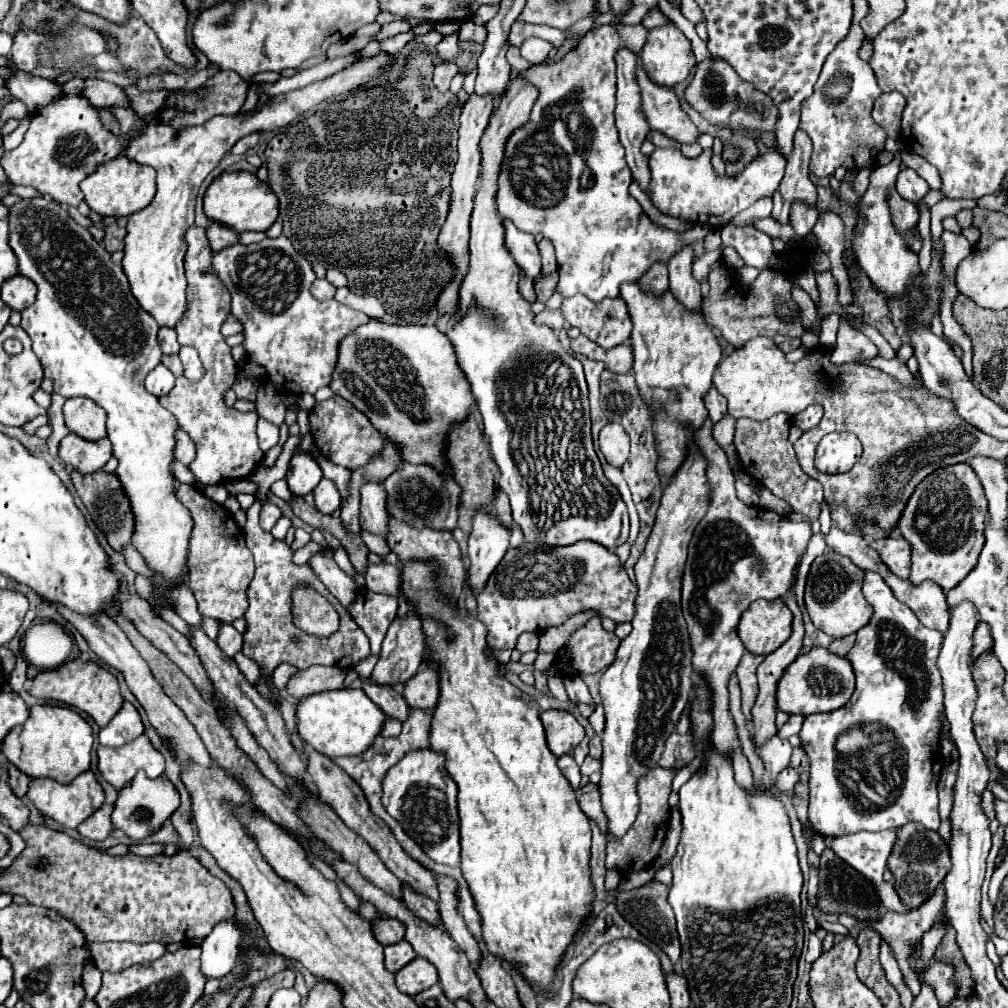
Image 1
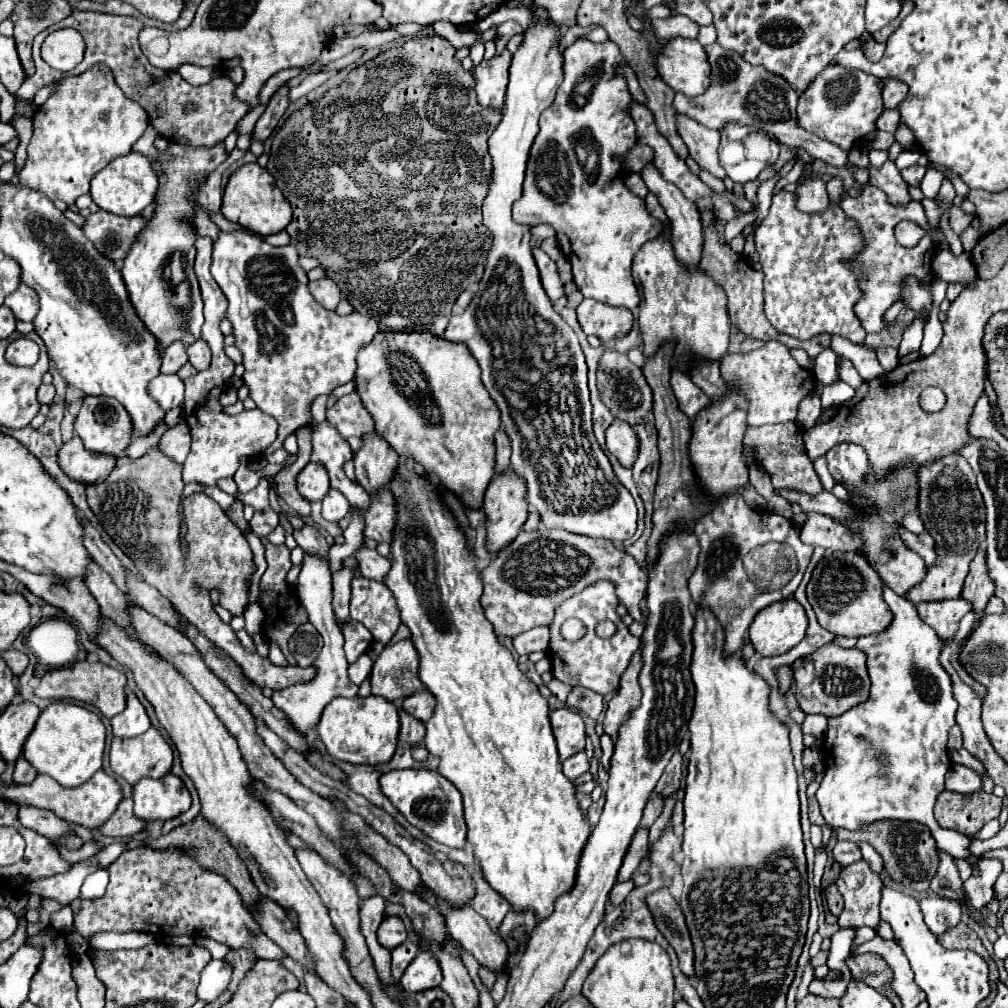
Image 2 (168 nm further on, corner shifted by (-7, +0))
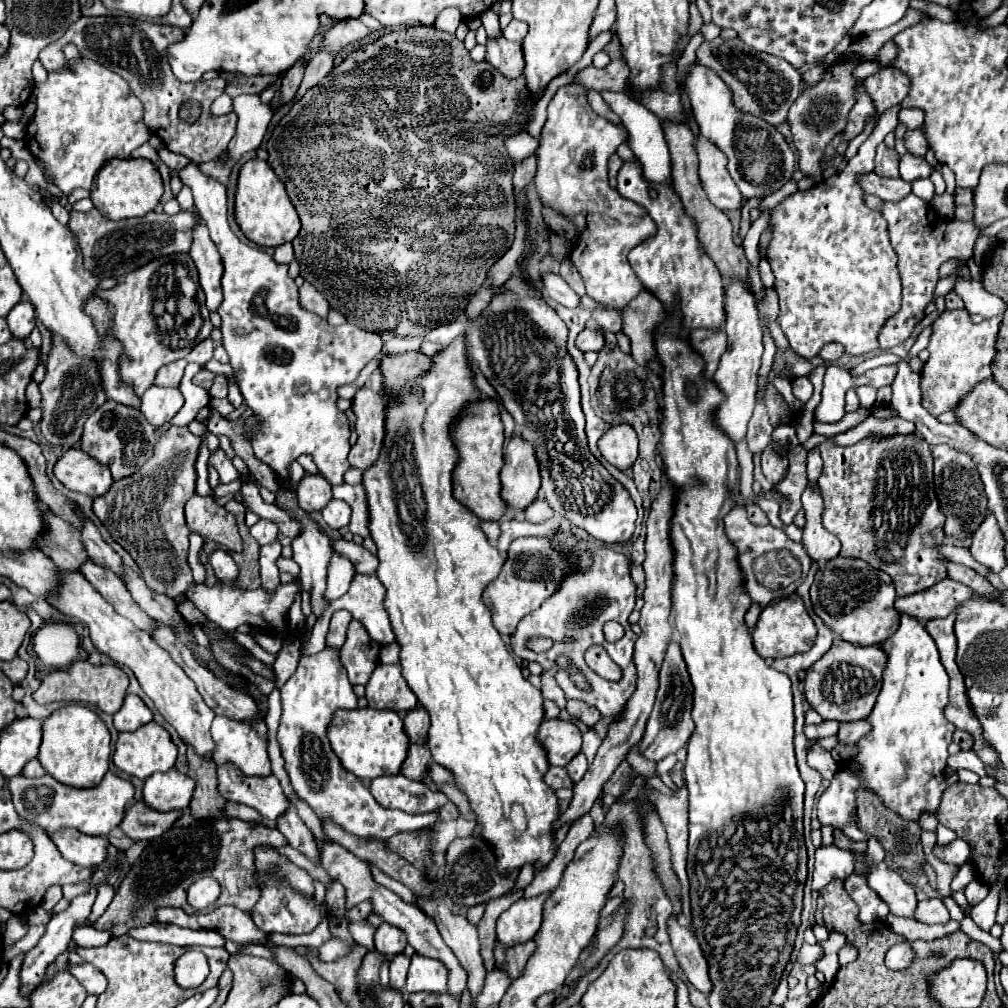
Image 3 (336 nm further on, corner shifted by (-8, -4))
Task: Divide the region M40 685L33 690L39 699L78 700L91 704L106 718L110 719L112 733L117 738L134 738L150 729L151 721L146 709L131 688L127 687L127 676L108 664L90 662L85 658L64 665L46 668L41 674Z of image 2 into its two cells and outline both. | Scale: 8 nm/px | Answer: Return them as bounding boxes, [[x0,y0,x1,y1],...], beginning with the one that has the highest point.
[[33,657,127,719],[110,688,151,738]]

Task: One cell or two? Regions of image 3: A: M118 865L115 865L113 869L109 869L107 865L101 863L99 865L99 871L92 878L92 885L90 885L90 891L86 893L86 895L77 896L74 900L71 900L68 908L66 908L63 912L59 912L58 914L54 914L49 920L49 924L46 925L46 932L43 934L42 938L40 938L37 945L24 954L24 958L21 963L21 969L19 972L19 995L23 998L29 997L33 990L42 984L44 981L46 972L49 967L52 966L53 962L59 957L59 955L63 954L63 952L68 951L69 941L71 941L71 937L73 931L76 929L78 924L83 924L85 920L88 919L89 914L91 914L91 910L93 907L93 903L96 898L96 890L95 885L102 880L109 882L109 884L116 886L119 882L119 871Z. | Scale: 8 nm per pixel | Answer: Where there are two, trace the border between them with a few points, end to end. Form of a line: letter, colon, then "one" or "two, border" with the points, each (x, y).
A: one

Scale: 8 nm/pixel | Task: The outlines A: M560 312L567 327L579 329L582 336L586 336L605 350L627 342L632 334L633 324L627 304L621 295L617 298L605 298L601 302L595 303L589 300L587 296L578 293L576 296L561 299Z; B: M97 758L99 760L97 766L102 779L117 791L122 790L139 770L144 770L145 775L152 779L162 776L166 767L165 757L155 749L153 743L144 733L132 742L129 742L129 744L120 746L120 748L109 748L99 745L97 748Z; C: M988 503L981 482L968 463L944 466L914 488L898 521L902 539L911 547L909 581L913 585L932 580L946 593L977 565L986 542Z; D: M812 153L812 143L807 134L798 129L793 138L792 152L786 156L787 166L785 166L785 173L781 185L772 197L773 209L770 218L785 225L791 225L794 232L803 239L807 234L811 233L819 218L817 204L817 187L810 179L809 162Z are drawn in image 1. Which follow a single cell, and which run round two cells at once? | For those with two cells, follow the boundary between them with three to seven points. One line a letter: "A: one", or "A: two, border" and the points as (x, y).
A: one
B: one
C: one
D: two, border (815, 205), (805, 203), (802, 200), (796, 200), (789, 207), (790, 224)

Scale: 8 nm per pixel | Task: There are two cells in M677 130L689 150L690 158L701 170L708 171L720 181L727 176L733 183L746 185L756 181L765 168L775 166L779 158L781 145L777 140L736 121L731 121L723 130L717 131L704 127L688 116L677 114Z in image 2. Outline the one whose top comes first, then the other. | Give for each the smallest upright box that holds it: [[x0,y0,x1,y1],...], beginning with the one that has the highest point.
[[677,114,726,181],[718,121,781,185]]

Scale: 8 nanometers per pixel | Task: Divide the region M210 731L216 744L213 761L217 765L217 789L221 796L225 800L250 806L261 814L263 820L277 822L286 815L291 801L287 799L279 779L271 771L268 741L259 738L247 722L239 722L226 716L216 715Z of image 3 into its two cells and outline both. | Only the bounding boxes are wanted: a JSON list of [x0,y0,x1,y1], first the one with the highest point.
[[210,715,272,776],[216,763,291,822]]

